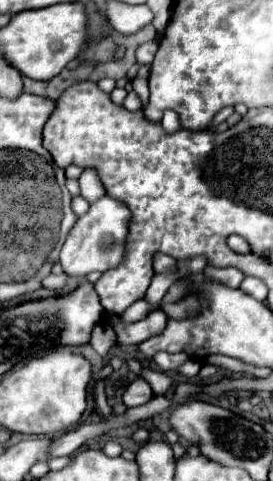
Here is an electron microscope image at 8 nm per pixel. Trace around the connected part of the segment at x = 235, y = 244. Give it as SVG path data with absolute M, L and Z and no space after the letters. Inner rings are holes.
M233 234L233 236L229 236L229 248L233 250L233 252L237 252L237 254L247 254L247 252L251 252L251 248L249 248L249 244L247 244L247 240L245 238L241 238L241 236L237 236L237 234Z

